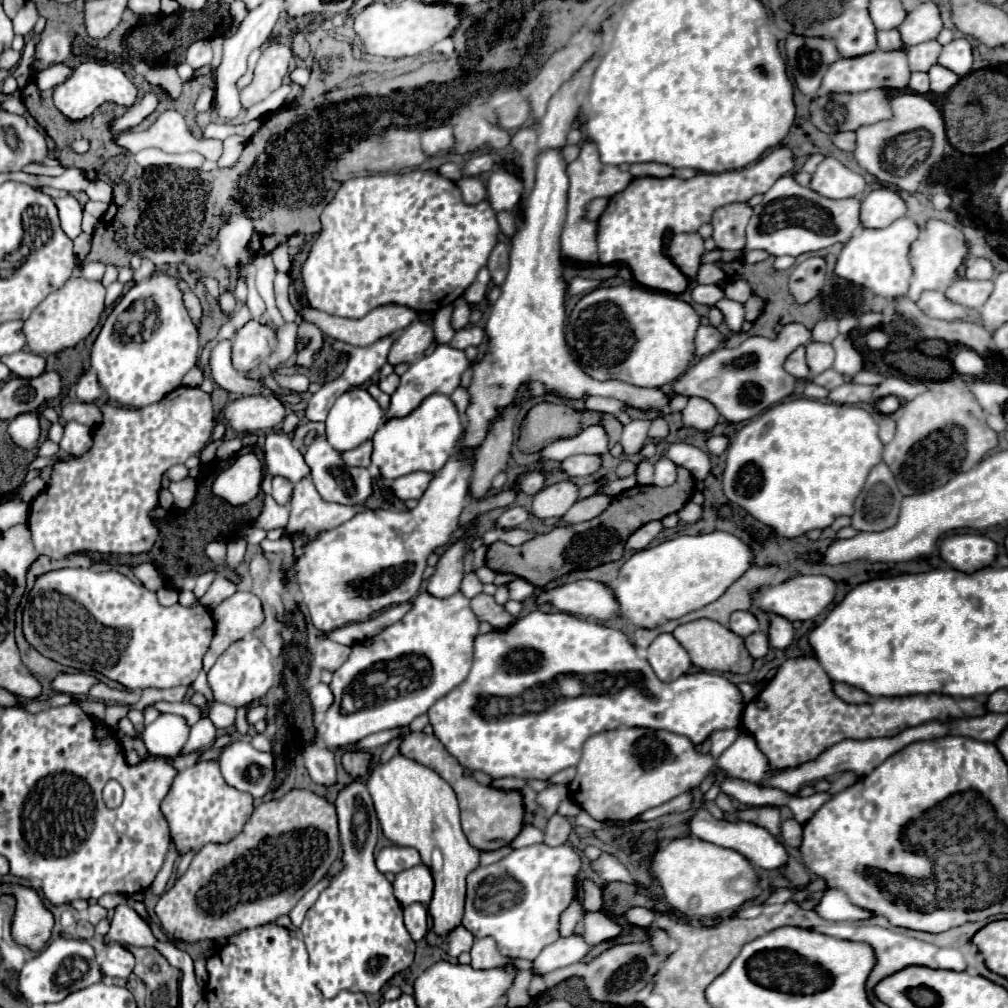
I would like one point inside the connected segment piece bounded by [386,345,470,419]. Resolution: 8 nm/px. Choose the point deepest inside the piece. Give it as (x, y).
(440, 372)

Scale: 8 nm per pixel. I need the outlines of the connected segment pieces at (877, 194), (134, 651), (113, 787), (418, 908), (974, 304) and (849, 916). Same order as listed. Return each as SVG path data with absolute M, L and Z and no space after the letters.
M886 187L872 191L864 201L860 209L860 221L864 227L888 227L896 219L906 215L906 203L904 199Z
M58 569L58 571L50 571L46 575L42 575L34 589L28 593L28 605L24 609L24 635L28 639L28 643L38 651L42 653L44 657L60 663L60 665L66 665L66 667L74 667L76 671L96 671L116 683L120 683L124 689L128 691L144 691L144 689L168 689L168 687L178 687L178 685L190 685L194 683L194 679L198 677L200 669L202 669L202 657L204 653L208 651L210 647L210 641L214 637L214 619L212 619L212 613L208 607L204 607L200 601L196 601L194 605L170 605L170 607L164 607L158 603L158 597L154 591L148 591L144 585L128 579L126 575L118 573L118 571L106 571L106 573L94 573L92 569Z
M108 781L104 787L104 801L108 807L118 807L124 799L124 789L116 781Z
M412 903L404 909L404 925L412 939L422 939L428 933L428 911L422 903Z
M958 279L948 291L946 297L972 309L980 309L992 293L992 281L970 281L970 279Z
M832 887L824 891L814 911L826 921L864 921L864 919L874 917L872 911L866 911L854 905L842 889L832 889Z

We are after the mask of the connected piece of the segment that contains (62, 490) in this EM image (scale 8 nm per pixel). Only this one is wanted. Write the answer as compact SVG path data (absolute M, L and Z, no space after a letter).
M178 387L172 393L168 393L162 401L142 409L104 403L100 411L102 423L92 429L92 447L80 457L56 457L46 491L42 491L30 503L28 529L32 533L32 543L40 555L52 559L66 559L74 553L136 555L150 551L150 547L160 535L154 511L160 507L162 477L172 465L186 463L188 457L198 455L210 443L216 425L212 397L200 387Z

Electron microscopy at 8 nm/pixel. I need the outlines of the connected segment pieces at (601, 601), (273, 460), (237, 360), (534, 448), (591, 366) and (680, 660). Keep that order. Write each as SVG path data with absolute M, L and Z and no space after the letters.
M576 581L554 589L542 589L536 595L536 605L544 603L550 603L556 611L596 621L606 621L618 611L612 587L598 581Z
M282 431L266 435L264 463L270 475L282 475L292 483L308 477L308 465L304 463L302 453L292 445L292 437Z
M250 319L232 339L232 365L244 373L258 367L270 357L276 341L276 329L272 323L262 325L260 321Z
M538 403L534 405L524 421L522 421L522 427L520 427L520 439L518 439L518 449L522 453L538 453L542 451L544 447L548 447L550 443L558 441L558 439L568 439L568 437L576 437L578 433L582 433L586 427L590 425L602 425L608 433L610 433L610 447L614 447L618 441L620 441L620 435L622 435L622 423L610 415L610 413L598 413L598 411L576 411L564 403L560 405L554 405L554 403Z
M616 285L600 287L584 295L568 317L566 333L572 359L588 377L596 381L618 379L638 387L662 387L666 383L674 383L696 359L694 337L698 327L700 317L690 303L640 285Z
M670 633L658 635L648 647L648 663L660 681L674 681L690 669L688 653Z

